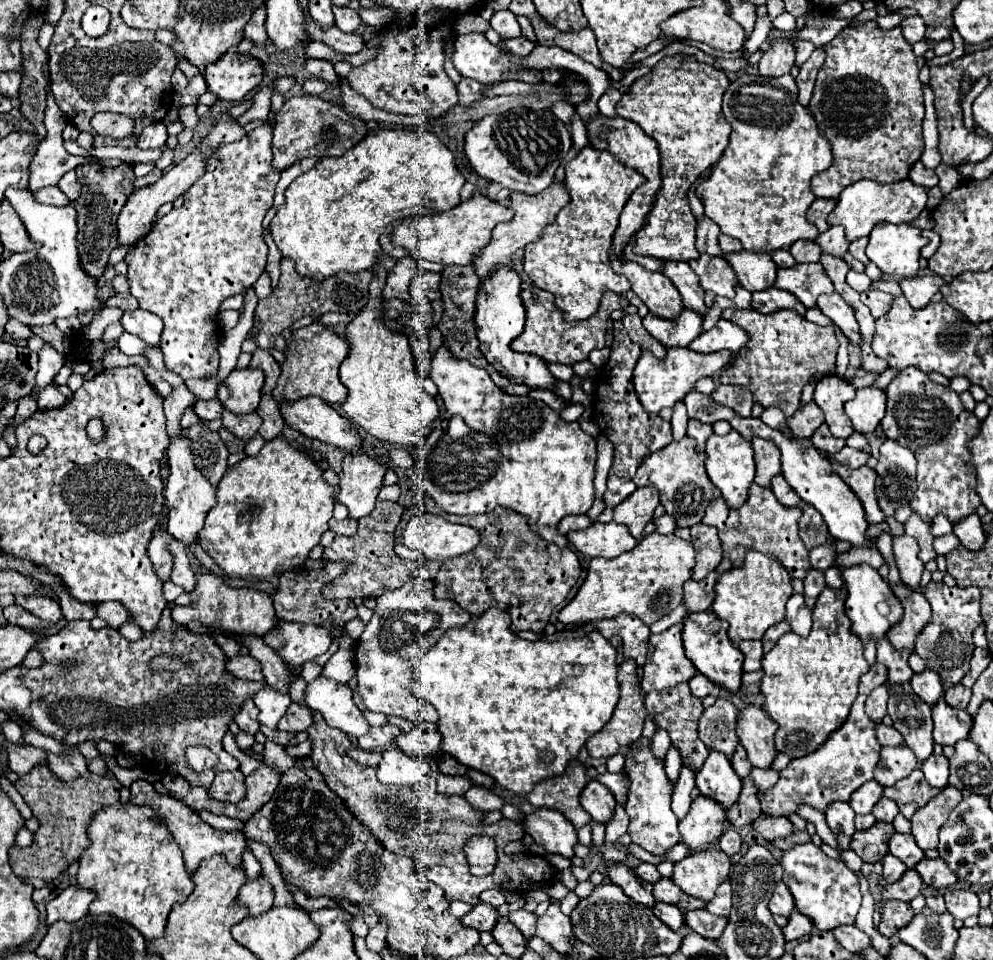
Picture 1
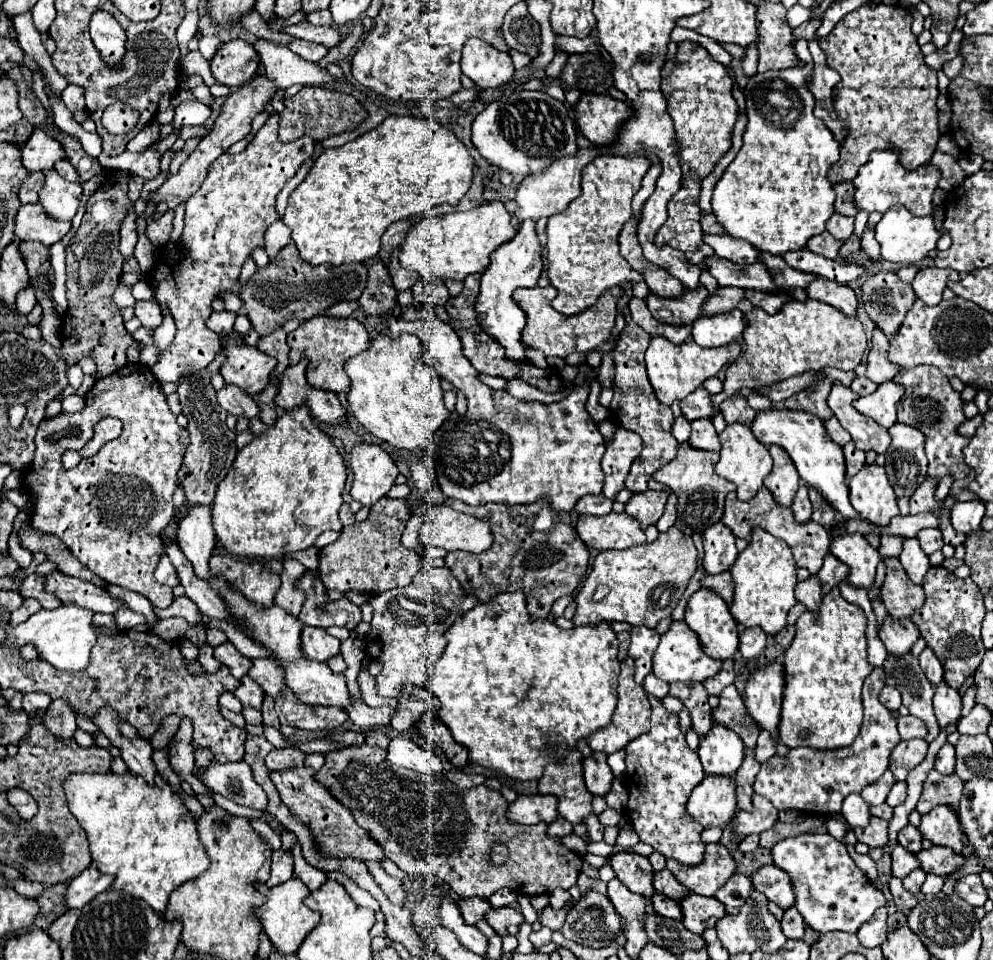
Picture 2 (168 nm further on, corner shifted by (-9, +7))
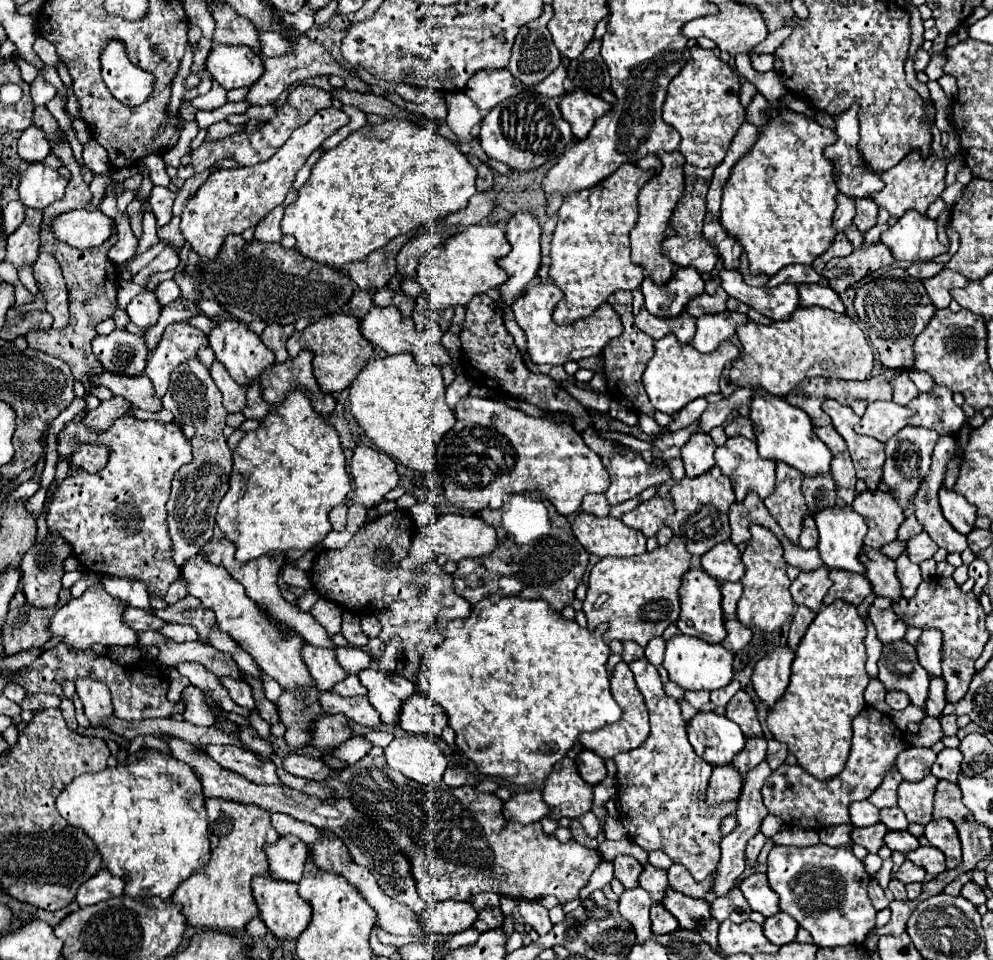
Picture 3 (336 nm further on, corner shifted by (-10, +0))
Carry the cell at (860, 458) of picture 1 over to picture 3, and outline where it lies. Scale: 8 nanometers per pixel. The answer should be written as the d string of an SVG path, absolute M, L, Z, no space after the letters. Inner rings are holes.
M849 452L837 454L831 460L831 474L837 486L837 498L841 498L845 504L851 504L855 498L855 468L851 464Z

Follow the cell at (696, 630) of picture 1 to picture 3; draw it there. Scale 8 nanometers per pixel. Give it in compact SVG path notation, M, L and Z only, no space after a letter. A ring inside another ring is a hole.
M689 568L683 576L681 588L679 588L679 602L681 602L681 614L677 620L677 628L685 636L701 638L709 644L719 644L725 638L725 626L723 626L723 612L721 612L721 590L719 582L709 576L703 568Z

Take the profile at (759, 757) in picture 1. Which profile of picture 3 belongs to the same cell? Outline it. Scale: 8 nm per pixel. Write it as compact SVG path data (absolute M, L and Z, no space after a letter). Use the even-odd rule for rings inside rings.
M781 646L771 650L765 658L761 658L753 668L753 686L763 704L769 708L775 706L775 702L783 696L785 688L789 686L791 676L791 662L793 662L793 650L789 646Z

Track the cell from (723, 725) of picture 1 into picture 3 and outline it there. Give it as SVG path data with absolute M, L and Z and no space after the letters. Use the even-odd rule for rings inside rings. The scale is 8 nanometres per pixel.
M739 690L727 704L727 712L725 716L729 720L733 720L741 732L749 738L753 736L761 736L763 730L761 730L761 724L759 724L759 718L757 718L757 708L751 700L751 696L745 692L745 690Z

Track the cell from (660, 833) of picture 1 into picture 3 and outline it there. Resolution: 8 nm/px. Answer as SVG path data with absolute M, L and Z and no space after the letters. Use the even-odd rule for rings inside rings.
M645 658L635 660L629 666L649 710L651 734L639 748L615 756L619 784L617 794L621 808L619 820L625 826L629 838L645 852L661 850L669 854L673 862L687 866L691 876L701 882L713 874L719 864L719 842L723 838L721 820L737 810L737 802L715 806L705 802L711 764L695 756L695 750L687 740L685 720L677 700L665 694L657 668Z

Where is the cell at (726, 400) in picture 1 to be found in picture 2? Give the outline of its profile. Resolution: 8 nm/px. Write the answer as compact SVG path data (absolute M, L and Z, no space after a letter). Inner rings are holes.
M728 397L726 401L722 401L722 407L720 407L726 423L742 423L742 425L752 425L754 417L756 417L756 411L748 405L748 399L746 397Z

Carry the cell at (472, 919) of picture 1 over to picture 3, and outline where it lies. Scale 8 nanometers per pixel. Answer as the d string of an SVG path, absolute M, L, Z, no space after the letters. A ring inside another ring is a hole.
M445 900L433 904L427 912L419 914L421 928L425 932L437 932L437 934L457 934L475 922L477 910L469 902L455 902Z

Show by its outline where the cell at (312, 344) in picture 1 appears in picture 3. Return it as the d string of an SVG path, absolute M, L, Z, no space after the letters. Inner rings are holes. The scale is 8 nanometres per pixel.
M343 312L325 316L323 320L309 324L303 332L293 332L293 336L287 340L287 352L293 358L301 350L311 350L315 354L313 374L315 374L321 390L327 394L345 390L355 380L355 376L361 372L361 368L367 364L367 360L373 354L373 346L359 332L357 316L343 314Z

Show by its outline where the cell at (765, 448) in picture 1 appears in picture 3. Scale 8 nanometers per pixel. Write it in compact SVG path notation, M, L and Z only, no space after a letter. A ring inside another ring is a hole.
M777 462L777 488L769 498L765 498L767 510L777 520L791 544L799 544L803 520L809 514L809 508L801 494L801 480L803 474L785 462Z

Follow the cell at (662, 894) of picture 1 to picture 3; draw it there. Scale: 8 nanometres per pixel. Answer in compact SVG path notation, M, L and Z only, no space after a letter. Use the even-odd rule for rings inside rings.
M645 864L643 872L639 876L639 886L651 894L653 902L661 902L661 898L665 896L665 888L669 886L667 872L661 868L655 868L651 864Z

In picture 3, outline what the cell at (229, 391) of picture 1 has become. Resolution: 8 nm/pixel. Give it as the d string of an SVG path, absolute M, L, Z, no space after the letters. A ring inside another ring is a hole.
M217 316L211 318L211 320L213 320L217 326L209 332L209 346L213 348L217 360L227 368L229 376L231 376L237 384L245 386L245 384L257 380L259 374L261 374L267 366L271 366L271 364L275 362L275 354L261 342L261 338L259 338L255 332L249 330L247 324L243 324L243 322L239 322L239 320L231 320L231 318L217 318Z

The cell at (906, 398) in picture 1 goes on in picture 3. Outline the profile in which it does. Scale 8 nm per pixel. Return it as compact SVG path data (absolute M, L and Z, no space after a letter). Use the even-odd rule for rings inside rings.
M935 386L931 394L919 394L911 400L909 408L913 416L907 420L909 426L923 426L945 434L957 434L965 422L963 410L953 402L953 394L945 386Z

